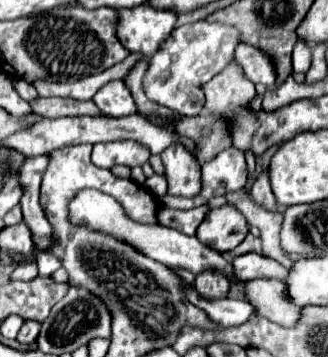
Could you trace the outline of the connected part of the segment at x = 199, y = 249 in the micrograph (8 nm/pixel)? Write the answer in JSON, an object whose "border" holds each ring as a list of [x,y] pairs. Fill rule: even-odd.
{"border":[[[82,188],[82,192],[76,192],[76,196],[68,204],[68,216],[70,216],[72,224],[86,226],[94,232],[110,234],[116,240],[122,238],[132,248],[138,248],[144,256],[150,256],[152,260],[158,260],[166,266],[186,268],[194,274],[200,274],[204,270],[220,270],[228,278],[232,276],[232,264],[226,262],[220,256],[220,252],[214,252],[212,248],[206,248],[206,244],[202,244],[196,236],[186,236],[186,234],[182,234],[174,228],[166,228],[166,226],[160,226],[160,224],[138,224],[136,220],[130,220],[130,216],[126,216],[124,208],[112,196],[108,196],[104,192],[98,192],[94,188]]]}

